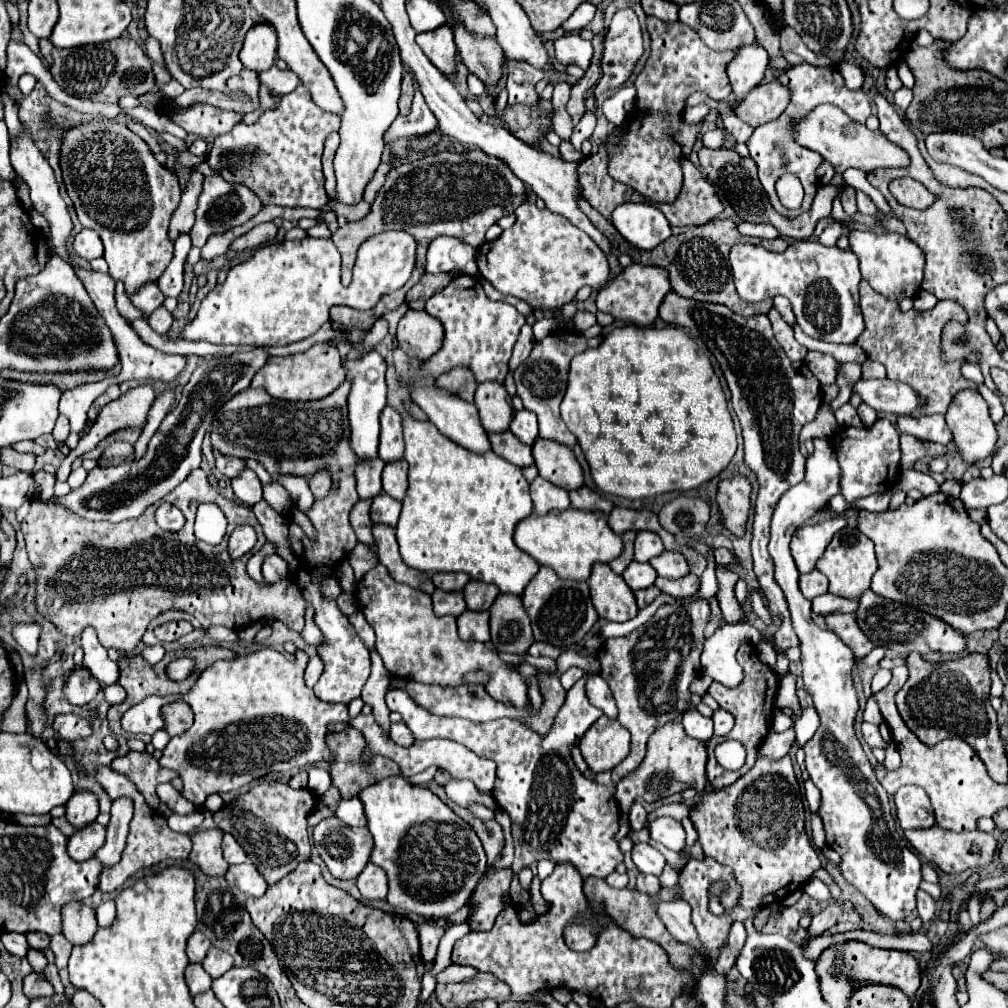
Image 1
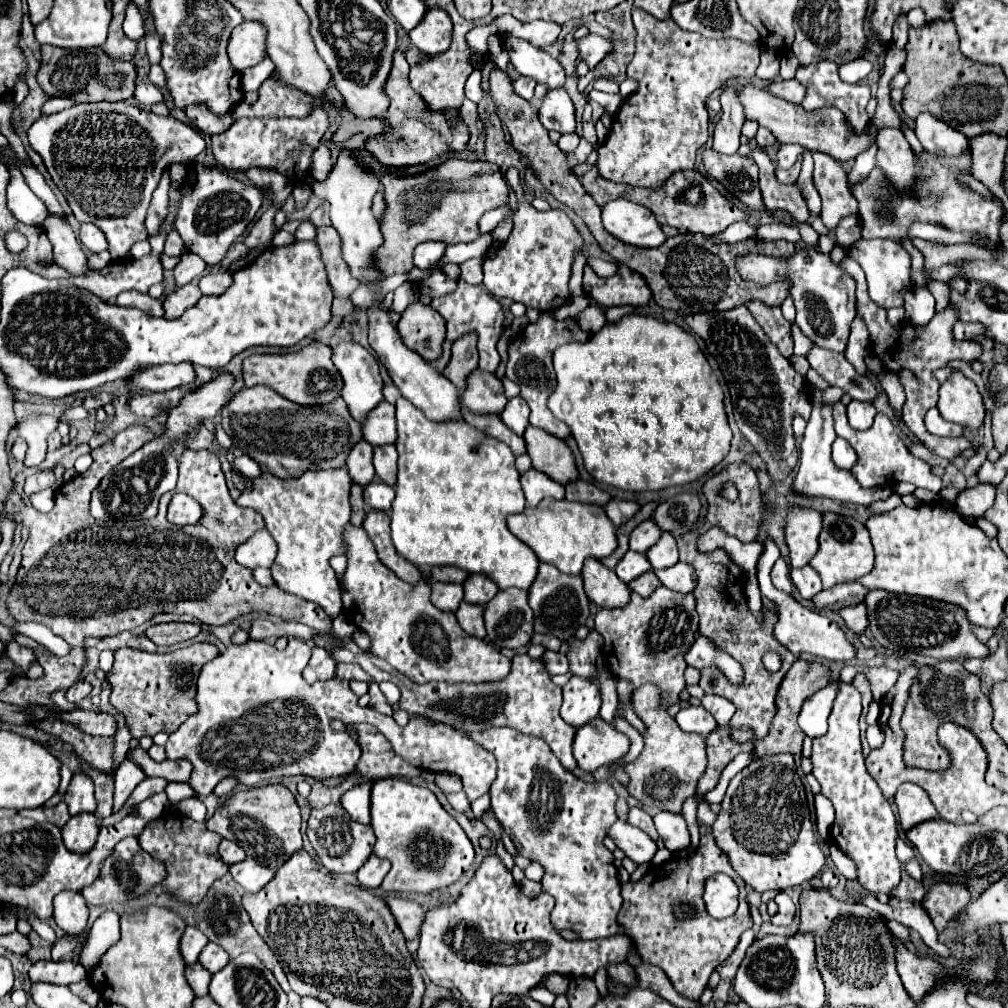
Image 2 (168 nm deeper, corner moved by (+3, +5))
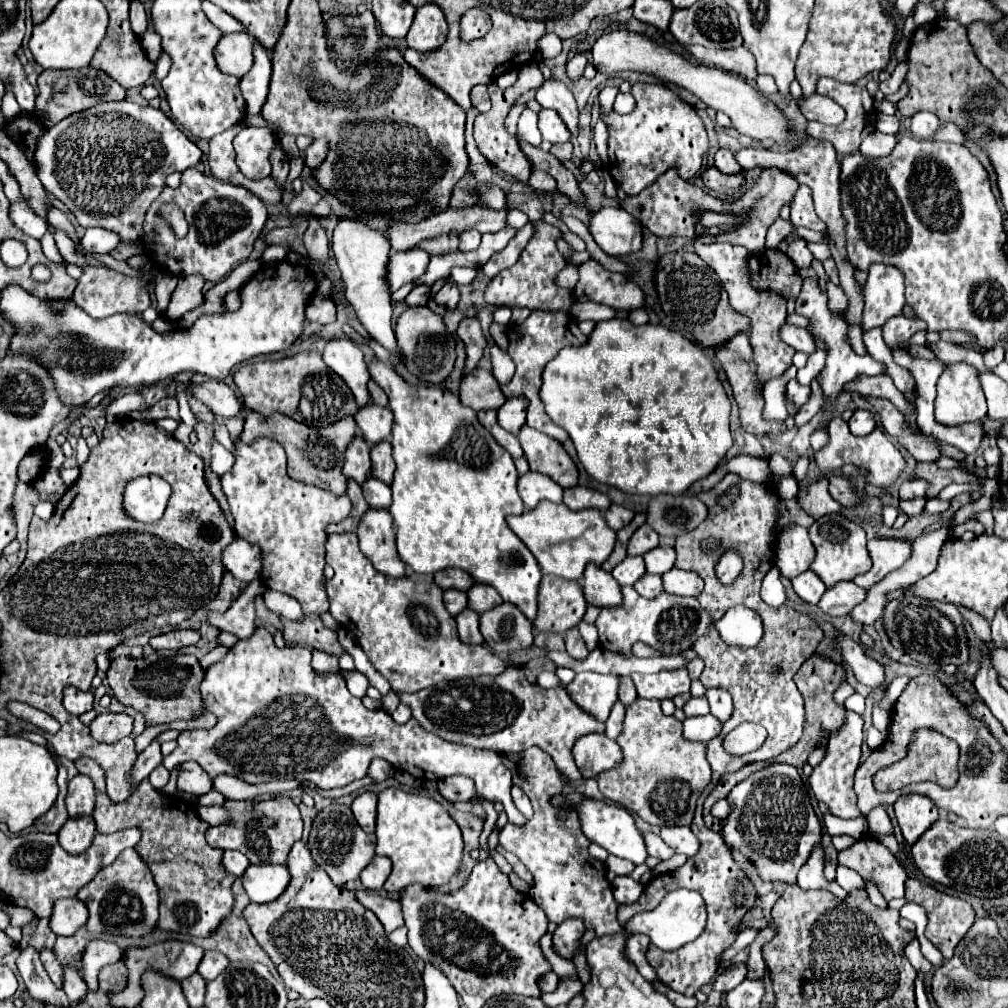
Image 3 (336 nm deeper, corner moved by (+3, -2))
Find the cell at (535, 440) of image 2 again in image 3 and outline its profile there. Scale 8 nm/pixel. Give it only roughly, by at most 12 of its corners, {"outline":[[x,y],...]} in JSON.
{"outline":[[528,425],[518,439],[532,471],[564,489],[578,467],[556,439]]}

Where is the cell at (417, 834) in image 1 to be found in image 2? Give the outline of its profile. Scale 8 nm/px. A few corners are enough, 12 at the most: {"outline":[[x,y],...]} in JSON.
{"outline":[[372,784],[384,892],[430,894],[474,864],[432,790]]}

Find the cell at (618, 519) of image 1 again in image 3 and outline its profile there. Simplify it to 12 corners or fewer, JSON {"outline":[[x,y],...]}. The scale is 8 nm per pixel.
{"outline":[[622,505],[608,507],[608,527],[618,531],[634,517],[630,509]]}

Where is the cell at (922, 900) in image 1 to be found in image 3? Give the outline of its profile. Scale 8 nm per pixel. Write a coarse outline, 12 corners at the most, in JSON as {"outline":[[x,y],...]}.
{"outline":[[856,841],[838,863],[872,879],[886,901],[908,873],[878,841]]}

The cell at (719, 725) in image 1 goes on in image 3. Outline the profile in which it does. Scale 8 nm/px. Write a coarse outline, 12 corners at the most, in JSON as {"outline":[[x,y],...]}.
{"outline":[[708,689],[710,713],[724,723],[732,697],[724,689]]}

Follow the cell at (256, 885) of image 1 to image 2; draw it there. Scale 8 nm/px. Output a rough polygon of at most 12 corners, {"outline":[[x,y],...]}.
{"outline":[[254,858],[232,864],[230,874],[246,892],[258,892],[274,870]]}

